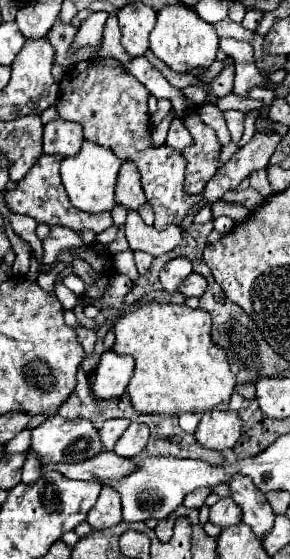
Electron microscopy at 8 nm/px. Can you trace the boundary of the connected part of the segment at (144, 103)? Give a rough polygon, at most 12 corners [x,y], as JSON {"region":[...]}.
{"region":[[112,58],[78,62],[58,112],[144,176],[158,230],[210,206],[150,134],[150,92]]}

